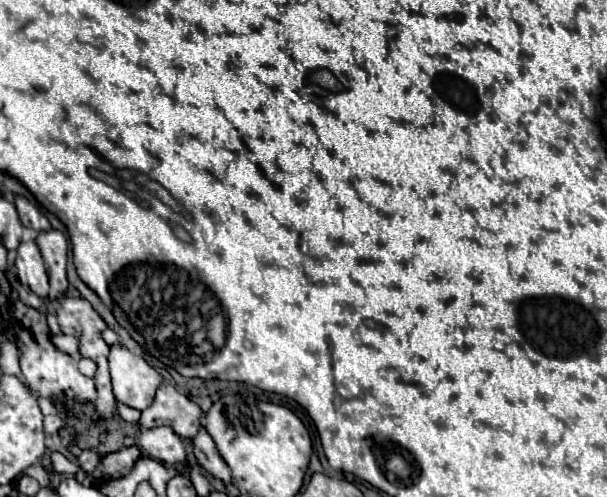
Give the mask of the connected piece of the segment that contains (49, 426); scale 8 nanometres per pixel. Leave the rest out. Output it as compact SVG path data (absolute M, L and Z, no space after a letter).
M45 416L45 420L43 420L45 434L55 434L62 427L64 427L64 421L59 416Z

